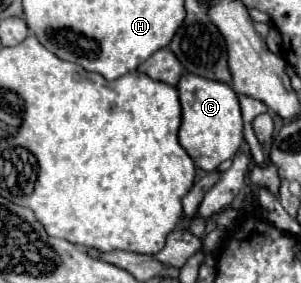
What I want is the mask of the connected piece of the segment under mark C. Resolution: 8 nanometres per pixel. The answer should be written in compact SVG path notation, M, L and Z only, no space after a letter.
M191 73L181 77L177 89L183 107L179 143L197 167L201 167L203 171L215 171L217 165L231 159L243 143L243 117L237 93L227 83L205 79Z

